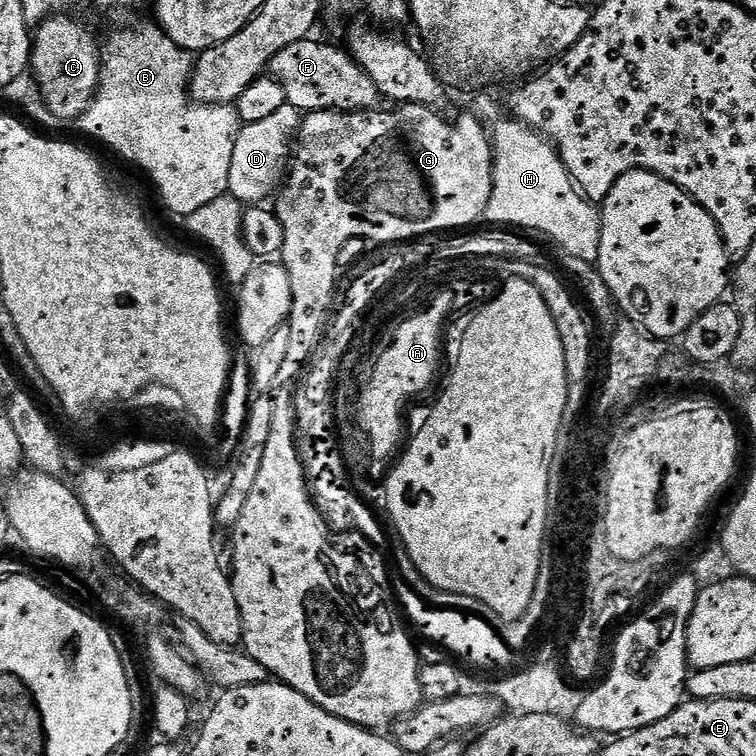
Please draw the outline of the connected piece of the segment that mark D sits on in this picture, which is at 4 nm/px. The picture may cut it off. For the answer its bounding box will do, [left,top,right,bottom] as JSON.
[228,102,301,206]

